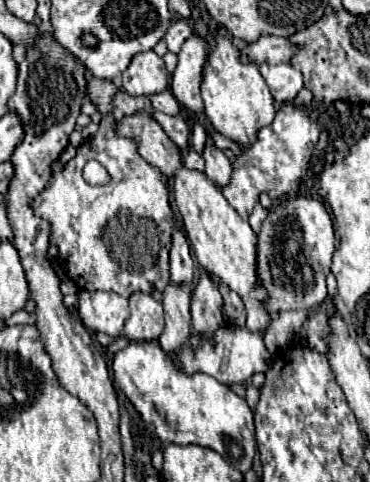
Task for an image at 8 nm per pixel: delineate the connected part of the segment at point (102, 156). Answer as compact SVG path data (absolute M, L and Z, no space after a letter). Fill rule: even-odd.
M115 91L111 99L111 111L101 119L99 131L95 137L85 141L79 149L77 155L65 165L61 173L53 175L51 187L41 191L35 201L33 201L33 211L47 219L51 223L51 243L59 247L59 257L65 263L67 275L81 285L81 289L89 291L115 291L121 297L129 299L133 293L153 293L153 291L163 291L167 285L145 285L145 271L139 269L137 265L137 255L131 257L131 263L115 263L107 251L107 245L101 241L101 229L103 225L115 217L119 211L131 213L135 217L147 217L157 223L161 229L161 239L171 239L175 233L175 221L173 221L173 201L171 201L171 189L169 183L165 181L163 173L147 163L139 153L137 153L137 143L131 137L119 137L115 125L117 119L135 115L135 113L147 113L153 119L159 119L159 125L171 141L185 151L189 145L189 125L183 115L169 117L165 113L157 113L149 101L149 97L131 97L125 91ZM95 159L99 161L111 175L111 181L103 187L91 187L85 183L81 177L83 165ZM77 269L77 277L75 277ZM143 277L143 279L139 279Z

